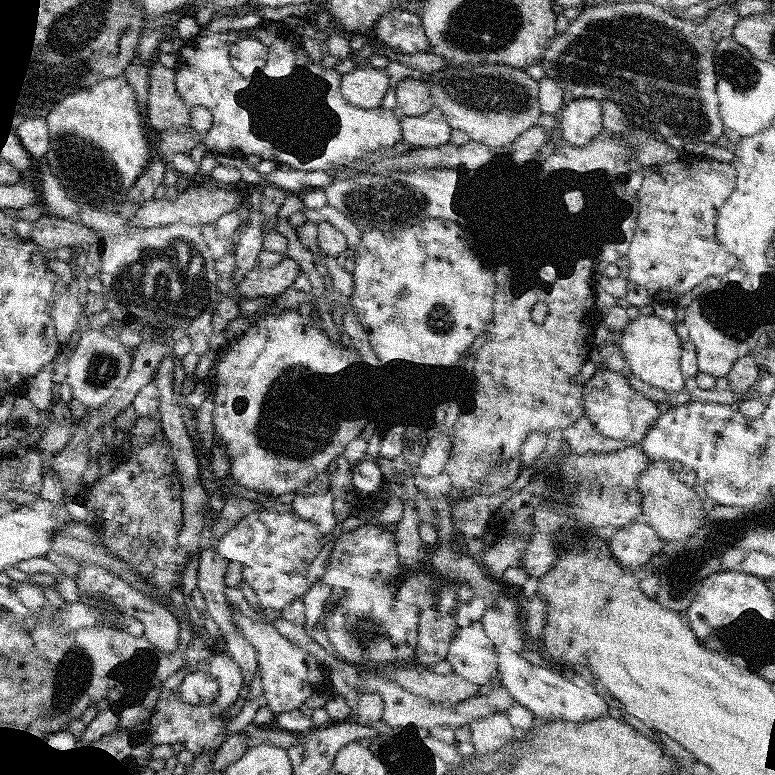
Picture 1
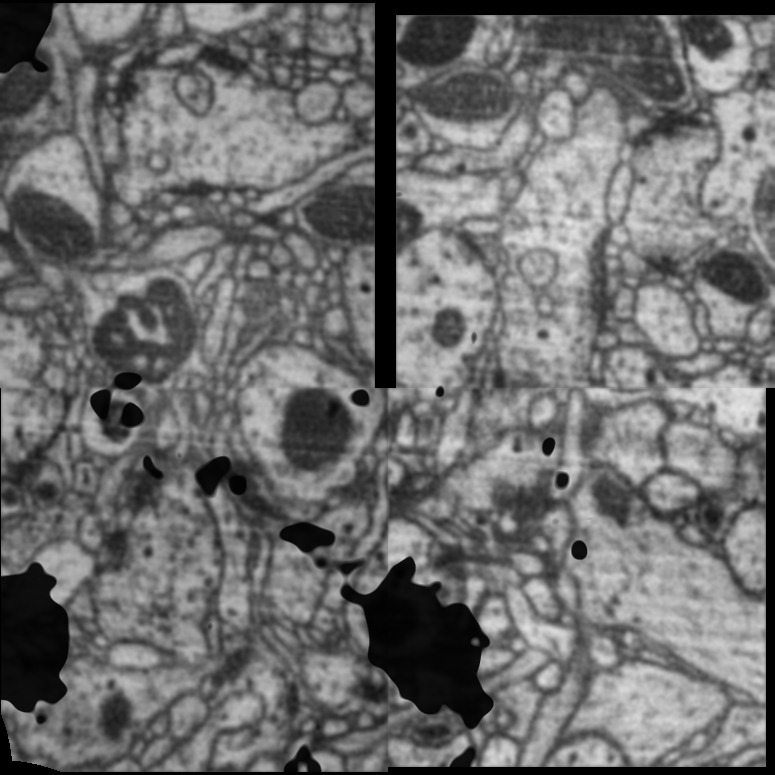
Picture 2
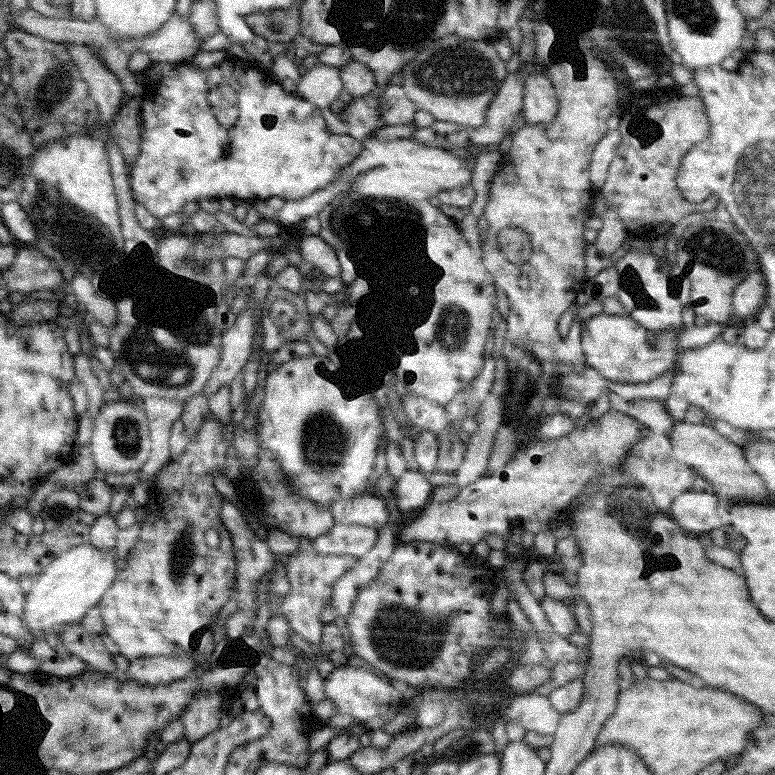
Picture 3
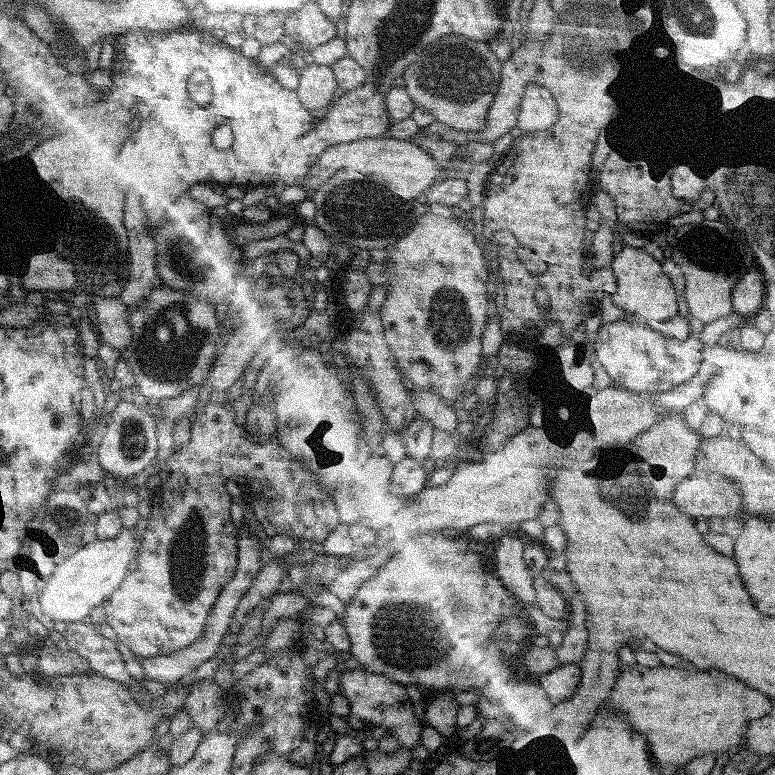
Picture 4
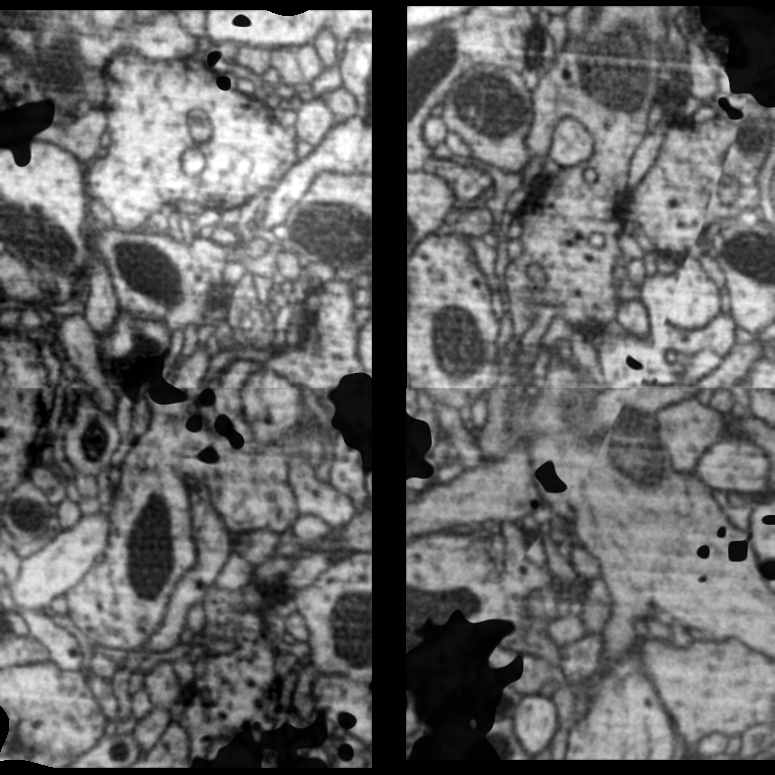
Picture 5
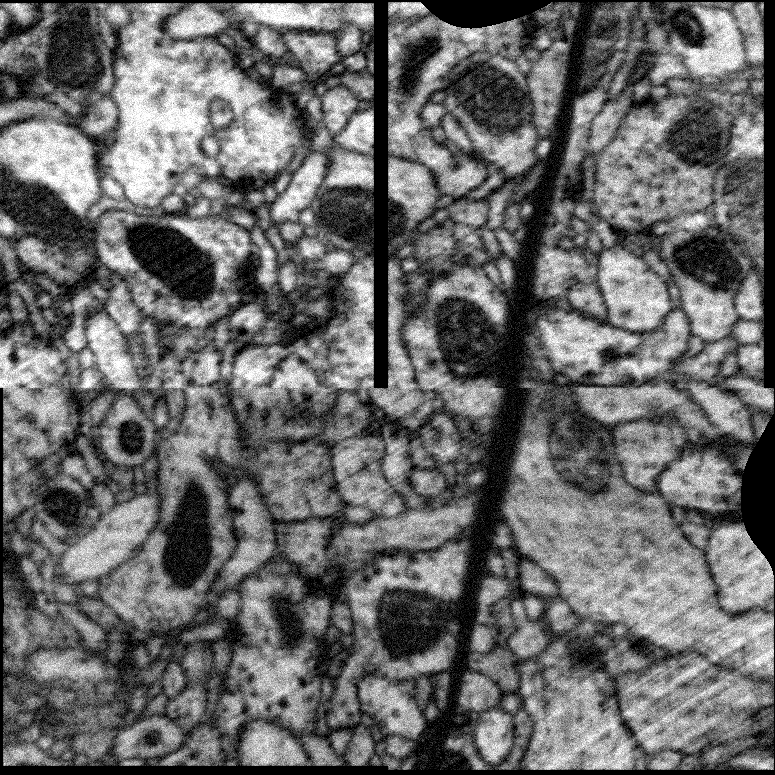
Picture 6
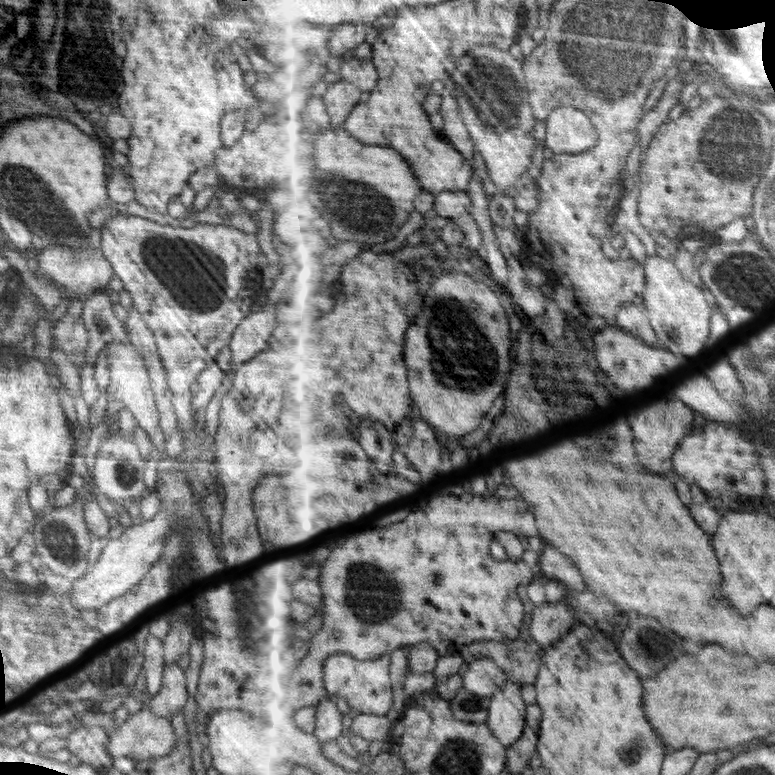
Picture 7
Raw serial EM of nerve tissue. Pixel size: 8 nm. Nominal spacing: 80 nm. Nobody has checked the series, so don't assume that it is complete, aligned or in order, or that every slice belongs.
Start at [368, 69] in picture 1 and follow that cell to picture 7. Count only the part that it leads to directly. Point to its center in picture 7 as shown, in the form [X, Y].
[341, 97]

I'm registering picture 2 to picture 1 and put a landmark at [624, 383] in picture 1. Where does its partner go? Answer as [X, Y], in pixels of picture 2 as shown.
[641, 359]

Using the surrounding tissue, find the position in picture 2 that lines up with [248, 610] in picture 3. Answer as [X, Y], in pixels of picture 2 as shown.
[236, 594]

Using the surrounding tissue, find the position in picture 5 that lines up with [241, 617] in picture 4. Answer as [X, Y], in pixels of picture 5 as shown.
[202, 610]

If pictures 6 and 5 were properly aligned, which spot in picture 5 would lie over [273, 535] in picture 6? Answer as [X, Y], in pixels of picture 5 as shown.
[231, 545]

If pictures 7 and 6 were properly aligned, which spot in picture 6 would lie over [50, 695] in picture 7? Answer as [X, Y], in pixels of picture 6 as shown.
[65, 695]

